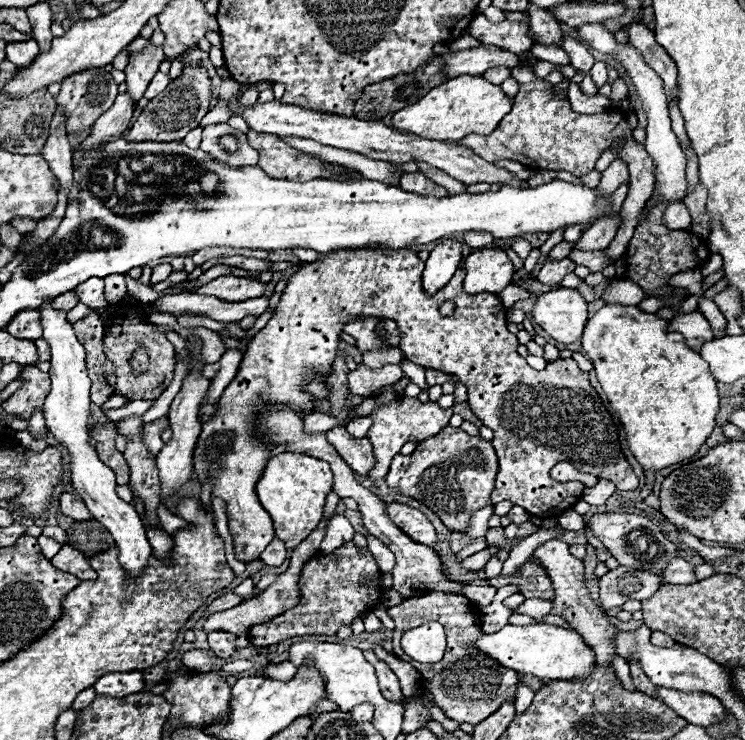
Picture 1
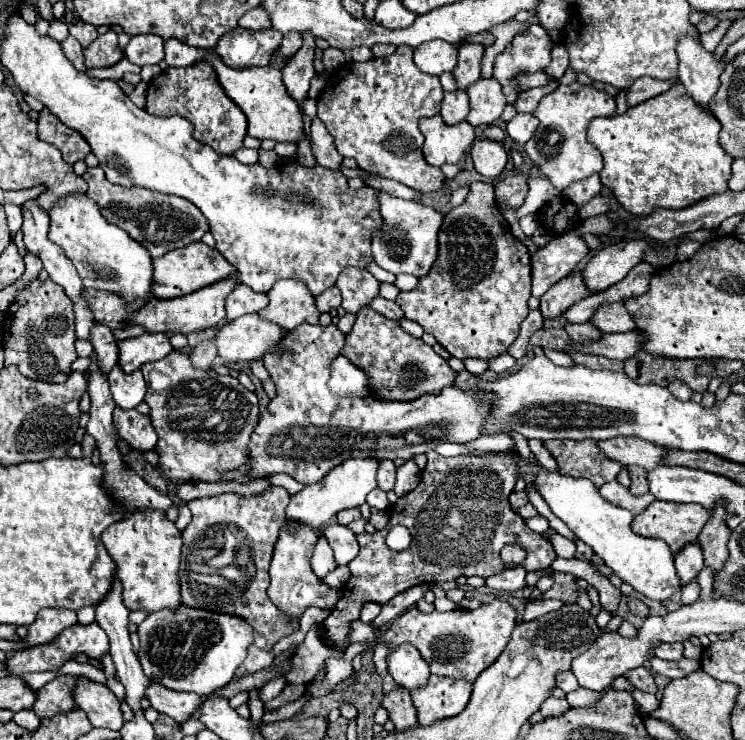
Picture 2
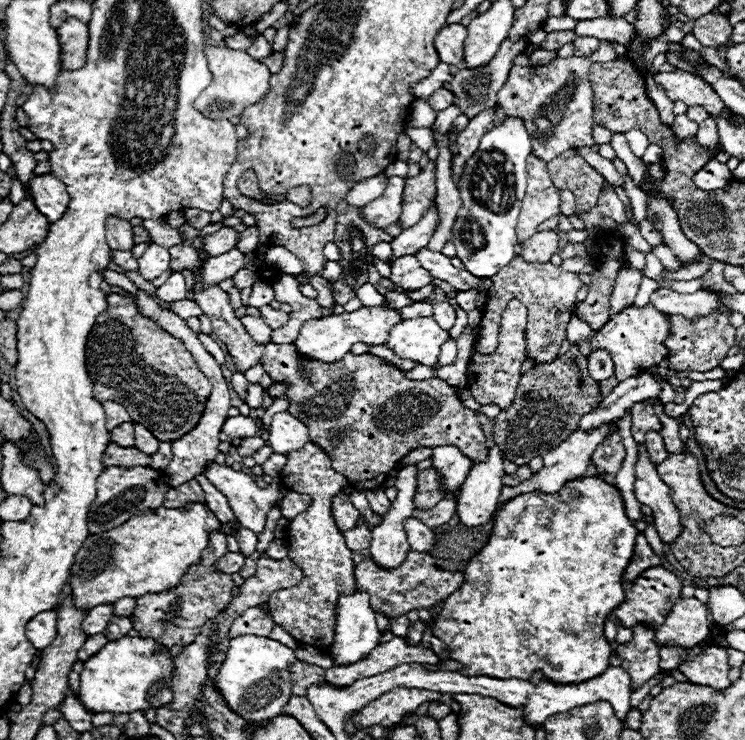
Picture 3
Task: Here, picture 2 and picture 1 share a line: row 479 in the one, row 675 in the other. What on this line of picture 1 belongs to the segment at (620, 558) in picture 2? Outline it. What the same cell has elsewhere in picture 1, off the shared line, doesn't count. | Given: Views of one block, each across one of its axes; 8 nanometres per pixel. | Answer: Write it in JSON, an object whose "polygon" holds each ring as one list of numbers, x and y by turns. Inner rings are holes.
{"polygon":[[506,624,498,632,486,634,482,632,470,648,486,654,496,660,500,666,508,670,516,670,520,674,532,674,548,680,568,680,568,678,584,678,592,672,594,652,582,642,578,632,564,630,550,624,530,624,530,626,514,626]]}

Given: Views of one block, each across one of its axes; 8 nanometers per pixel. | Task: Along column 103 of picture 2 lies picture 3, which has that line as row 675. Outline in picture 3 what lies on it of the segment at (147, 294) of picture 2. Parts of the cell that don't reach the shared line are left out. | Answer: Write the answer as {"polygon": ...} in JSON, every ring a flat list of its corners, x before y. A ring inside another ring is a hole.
{"polygon":[[240,636,230,640,226,660,212,680,212,686,226,700,226,706,248,722,264,722,280,714,280,708,292,696,290,666,296,660,294,650,266,636]]}

